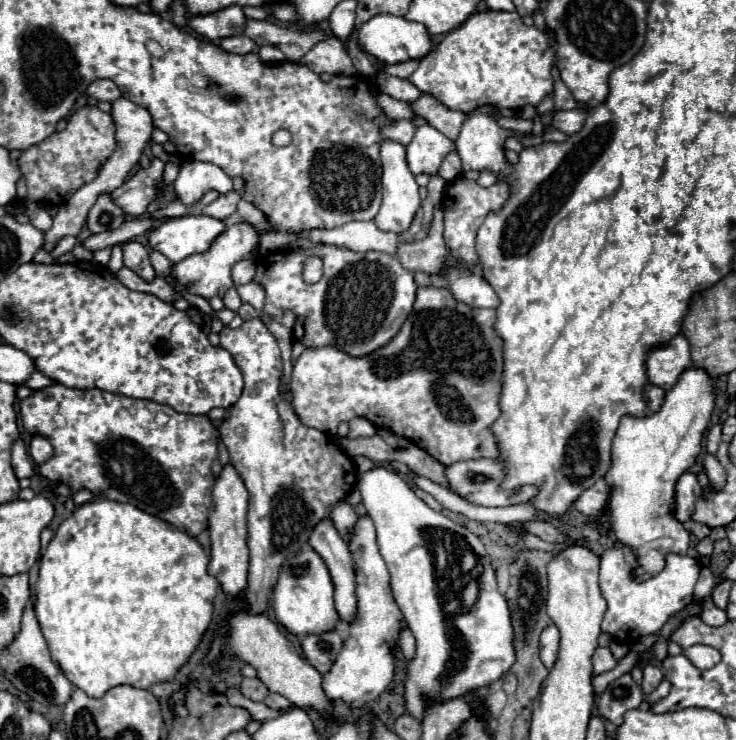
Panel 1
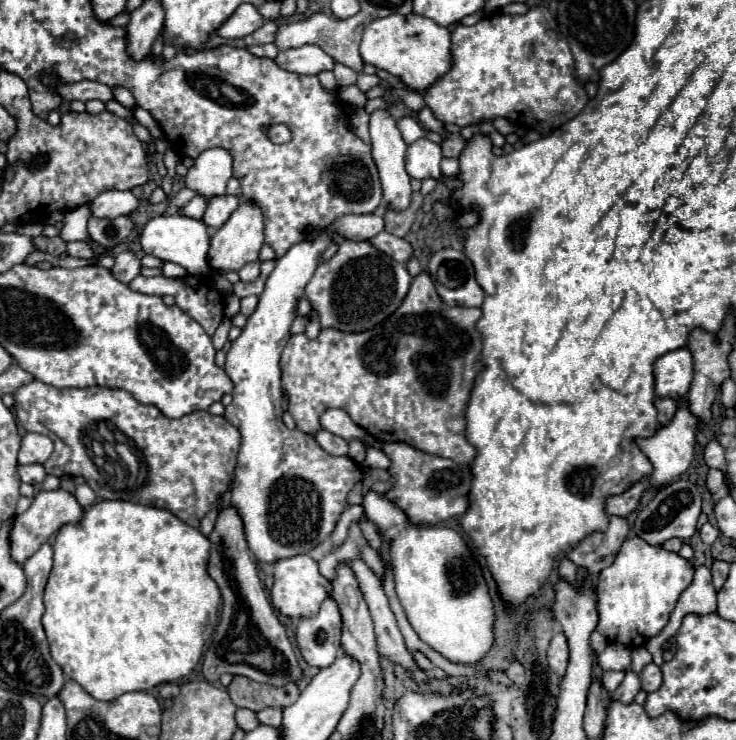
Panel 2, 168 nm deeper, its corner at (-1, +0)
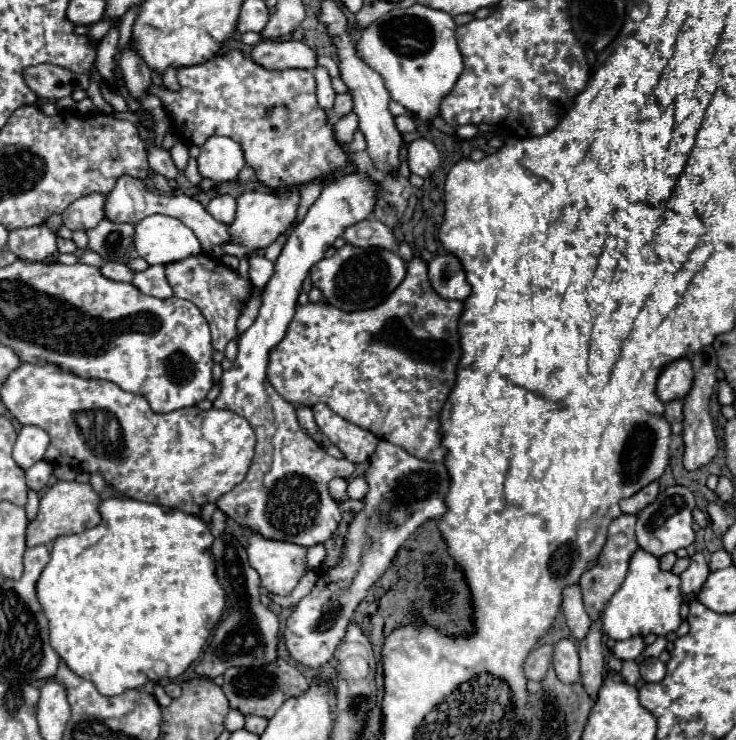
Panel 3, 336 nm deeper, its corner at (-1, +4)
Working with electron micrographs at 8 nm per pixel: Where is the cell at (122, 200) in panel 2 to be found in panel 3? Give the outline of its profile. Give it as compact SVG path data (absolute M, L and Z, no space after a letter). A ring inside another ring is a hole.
M101 192L75 200L63 210L63 224L69 230L95 228L95 224L99 224L105 218L105 202L107 196Z

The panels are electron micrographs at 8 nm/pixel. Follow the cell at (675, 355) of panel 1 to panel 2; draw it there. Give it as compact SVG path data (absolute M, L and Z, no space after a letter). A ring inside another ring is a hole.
M679 348L655 362L655 394L659 398L681 400L691 386L693 360L687 348Z

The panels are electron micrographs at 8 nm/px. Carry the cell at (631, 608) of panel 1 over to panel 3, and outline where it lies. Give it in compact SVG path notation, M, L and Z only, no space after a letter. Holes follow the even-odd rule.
M637 548L629 560L625 582L613 594L613 598L609 598L603 610L601 616L603 634L607 634L613 640L627 640L633 636L647 636L647 634L665 636L669 632L675 632L681 624L679 618L681 602L683 598L679 592L679 576L661 570L657 556L645 552L643 548Z

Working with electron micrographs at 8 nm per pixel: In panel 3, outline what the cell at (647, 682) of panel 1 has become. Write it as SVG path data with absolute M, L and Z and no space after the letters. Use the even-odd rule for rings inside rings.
M645 658L641 664L641 678L645 682L661 682L665 676L665 664L657 658Z

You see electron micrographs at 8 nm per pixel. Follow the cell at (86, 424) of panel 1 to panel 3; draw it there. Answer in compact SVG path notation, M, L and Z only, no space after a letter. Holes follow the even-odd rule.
M21 364L5 382L1 400L7 410L25 426L39 426L51 436L45 454L49 464L69 464L83 472L99 472L109 486L121 494L155 504L179 508L185 514L199 516L205 504L215 504L225 492L243 480L253 458L255 432L239 414L229 410L181 408L169 414L157 414L149 402L133 392L121 390L109 380L87 380L65 374L53 364Z

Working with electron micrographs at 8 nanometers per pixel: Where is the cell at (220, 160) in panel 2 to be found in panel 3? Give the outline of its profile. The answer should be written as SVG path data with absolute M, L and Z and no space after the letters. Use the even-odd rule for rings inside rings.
M211 136L203 146L197 158L199 174L217 184L233 182L239 170L245 166L243 152L239 144L225 136Z

